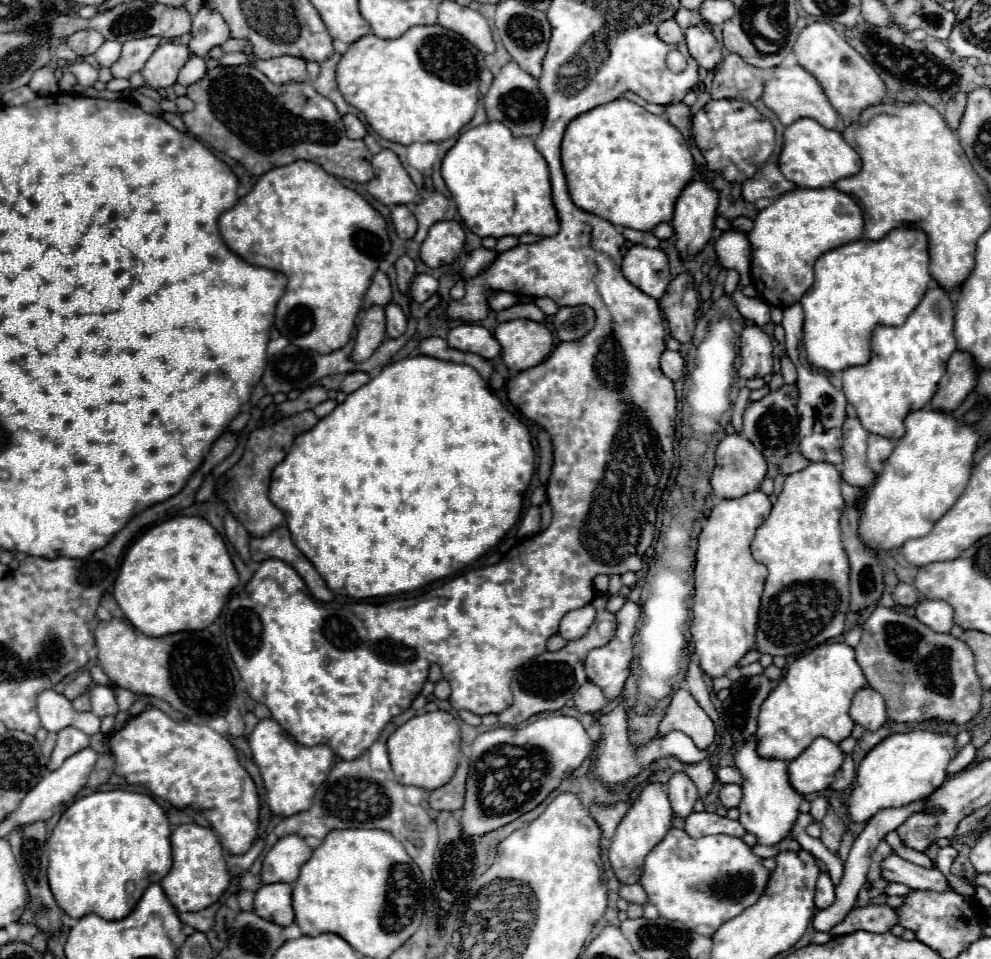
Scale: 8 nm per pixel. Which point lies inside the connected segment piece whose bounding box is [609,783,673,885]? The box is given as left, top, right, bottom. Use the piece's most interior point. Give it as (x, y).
(647, 822)

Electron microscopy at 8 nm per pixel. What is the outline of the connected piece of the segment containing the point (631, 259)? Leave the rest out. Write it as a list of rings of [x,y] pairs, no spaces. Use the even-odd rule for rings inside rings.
[[[633,245],[627,251],[621,269],[631,285],[635,285],[653,299],[661,299],[667,285],[673,279],[667,255],[661,249],[649,249],[643,245]],[[663,261],[665,261],[665,285],[663,285]]]

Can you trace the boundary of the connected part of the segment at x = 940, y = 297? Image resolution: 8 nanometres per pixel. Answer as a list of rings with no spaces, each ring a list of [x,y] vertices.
[[[941,287],[929,289],[903,325],[899,325],[899,327],[883,327],[881,325],[875,329],[873,357],[867,365],[849,367],[843,371],[843,393],[845,393],[847,401],[855,407],[861,425],[869,433],[881,435],[881,437],[869,437],[869,443],[867,443],[869,445],[867,447],[867,461],[869,461],[871,471],[877,475],[883,471],[883,463],[887,461],[887,457],[891,455],[891,451],[895,447],[893,441],[899,441],[905,435],[905,427],[903,427],[905,415],[911,409],[923,409],[933,399],[933,395],[937,391],[937,383],[945,373],[945,365],[947,365],[951,353],[957,349],[957,341],[953,337],[953,315],[955,315],[955,311],[953,311],[953,305],[949,301],[947,291],[943,291]]]

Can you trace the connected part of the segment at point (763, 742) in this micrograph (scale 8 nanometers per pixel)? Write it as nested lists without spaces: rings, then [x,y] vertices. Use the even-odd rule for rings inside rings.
[[[825,643],[815,647],[809,655],[803,655],[795,659],[785,677],[779,681],[779,685],[771,691],[771,695],[765,699],[759,711],[759,731],[757,737],[757,751],[765,759],[781,759],[781,761],[793,761],[811,745],[815,737],[827,737],[835,743],[841,743],[845,737],[851,735],[853,719],[849,717],[849,707],[855,691],[859,691],[863,685],[867,685],[863,671],[859,669],[855,661],[855,651],[845,643]]]

